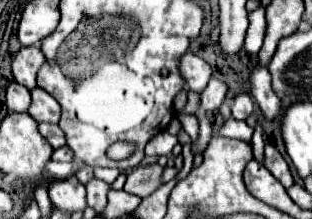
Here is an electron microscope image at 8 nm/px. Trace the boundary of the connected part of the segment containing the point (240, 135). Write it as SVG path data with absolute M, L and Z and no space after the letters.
M229 119L223 123L223 127L219 129L219 135L223 137L231 137L231 139L241 139L241 141L251 141L253 129L245 123L245 121L237 121L237 119Z

